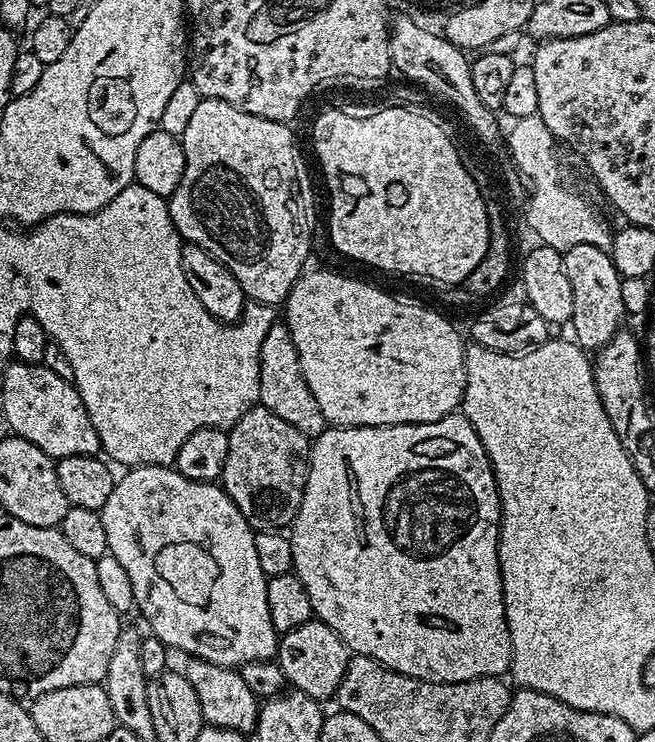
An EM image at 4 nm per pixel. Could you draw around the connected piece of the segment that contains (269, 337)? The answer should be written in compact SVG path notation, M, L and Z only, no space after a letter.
M284 322L272 324L262 342L259 403L266 410L278 414L278 418L290 422L290 426L294 426L294 430L298 430L304 436L315 438L322 435L325 430L324 415L322 410L318 410L318 401L314 394L310 394L310 386L306 386L306 378L298 362L298 350L294 350L290 330Z

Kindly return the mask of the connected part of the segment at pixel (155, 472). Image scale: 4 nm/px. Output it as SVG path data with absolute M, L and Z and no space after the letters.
M141 464L127 469L124 477L117 479L110 490L110 498L98 509L102 518L102 527L106 529L106 542L111 556L118 558L118 562L126 574L130 574L130 586L134 586L135 607L140 608L144 620L149 624L151 635L158 637L169 649L177 648L188 658L205 660L223 668L239 670L246 663L256 663L259 660L271 661L278 652L278 634L274 630L274 622L270 622L270 606L266 602L266 586L268 577L262 574L262 566L258 562L258 554L254 550L256 533L242 518L242 510L234 506L231 498L225 494L219 483L194 482L186 478L175 467L162 464Z

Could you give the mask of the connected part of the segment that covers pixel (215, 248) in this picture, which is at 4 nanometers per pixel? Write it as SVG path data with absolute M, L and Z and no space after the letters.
M205 100L198 102L198 110L184 121L182 143L186 154L186 170L178 190L167 197L170 218L181 241L202 246L242 286L245 297L257 304L283 305L294 282L305 271L308 251L312 248L312 219L316 208L312 205L312 180L308 168L300 164L300 148L289 125L282 120L258 118L246 114L230 102Z

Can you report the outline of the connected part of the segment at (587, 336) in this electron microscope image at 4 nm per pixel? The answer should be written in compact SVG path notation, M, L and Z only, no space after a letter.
M570 246L563 249L564 265L566 266L566 278L570 281L570 290L574 294L574 314L570 321L571 335L575 343L585 350L599 350L604 347L614 334L621 331L626 313L622 306L622 277L614 266L611 255L605 249L598 246Z

